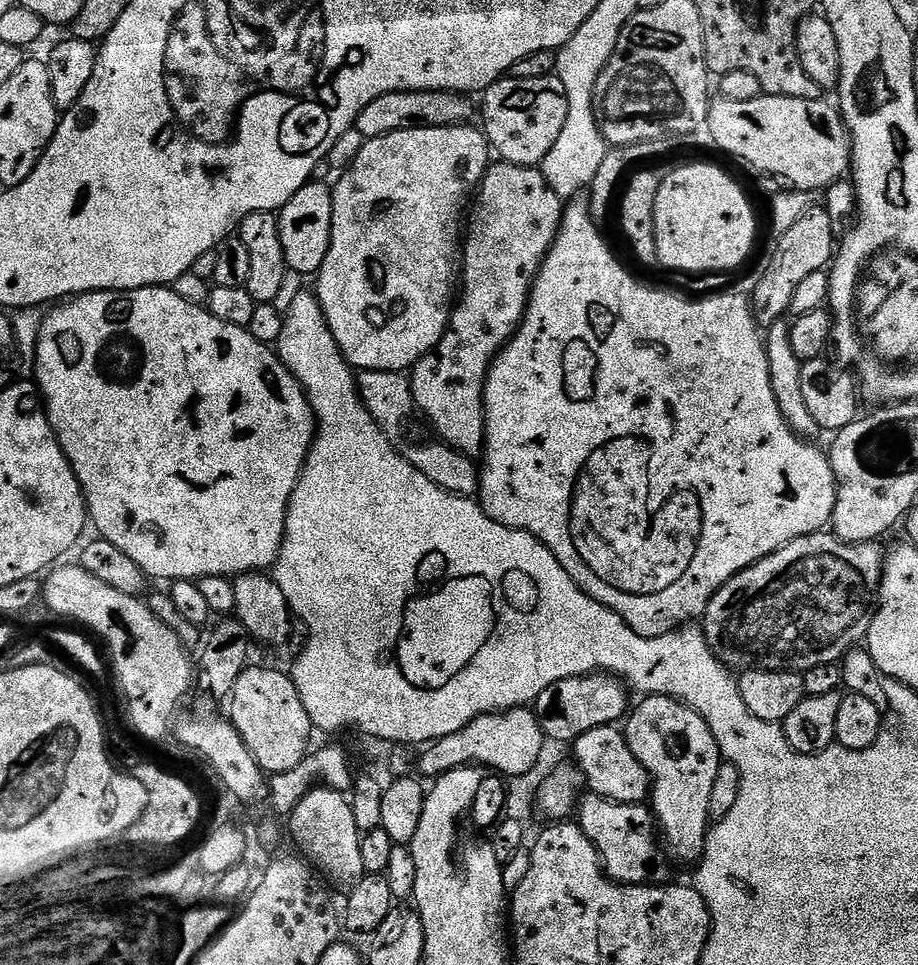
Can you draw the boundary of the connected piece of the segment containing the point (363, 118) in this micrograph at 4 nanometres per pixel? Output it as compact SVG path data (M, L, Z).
M395 92L374 98L362 114L358 114L355 131L364 135L365 140L382 138L398 130L415 128L445 128L455 124L468 124L472 116L472 104L467 95L458 92Z

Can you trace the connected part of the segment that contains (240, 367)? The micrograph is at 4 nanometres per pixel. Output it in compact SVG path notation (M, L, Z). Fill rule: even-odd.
M165 286L163 288L139 288L129 292L85 292L82 296L69 299L59 306L51 309L52 313L44 316L44 324L40 327L40 337L36 343L36 363L35 383L38 385L38 391L42 397L45 412L48 413L48 421L78 478L80 488L84 491L84 501L88 503L88 515L90 517L91 527L97 528L99 539L113 543L123 554L126 554L131 561L135 562L141 568L145 576L156 580L168 580L175 582L178 580L194 580L199 582L207 576L227 576L235 578L244 572L259 572L268 570L275 565L280 547L284 541L284 531L286 530L286 516L290 500L294 490L300 481L300 472L304 469L304 463L308 457L312 444L316 441L316 415L310 406L308 396L304 392L304 387L294 378L294 374L281 362L279 355L272 352L255 336L255 331L238 326L230 326L230 322L221 322L220 319L214 318L208 313L207 307L195 304L194 302L185 302L175 290Z

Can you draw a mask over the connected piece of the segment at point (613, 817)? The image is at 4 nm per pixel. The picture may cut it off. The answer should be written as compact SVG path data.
M588 794L579 801L578 823L584 836L590 838L598 850L604 873L615 884L647 884L665 879L664 868L660 865L662 844L658 839L658 825L647 803L623 804Z

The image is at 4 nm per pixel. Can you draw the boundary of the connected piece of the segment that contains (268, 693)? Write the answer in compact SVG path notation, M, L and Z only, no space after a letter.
M248 666L233 686L230 695L232 702L232 713L230 719L232 725L238 730L242 742L254 754L258 766L264 769L265 773L275 774L278 772L289 772L302 762L310 751L308 743L312 740L314 729L310 722L310 714L306 714L306 706L302 706L302 698L298 694L296 684L287 671L279 672L276 668L253 668Z

